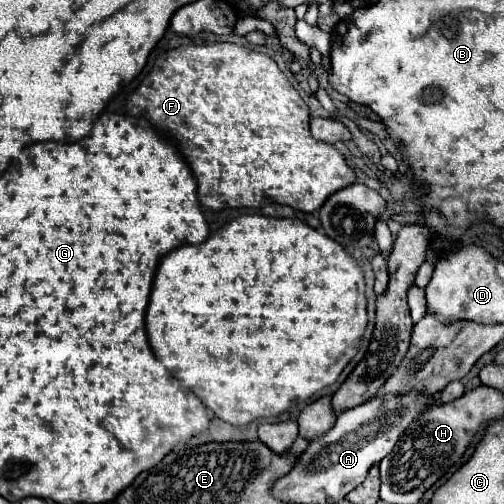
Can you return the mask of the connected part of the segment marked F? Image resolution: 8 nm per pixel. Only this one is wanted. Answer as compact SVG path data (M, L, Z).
M212 43L212 45L182 45L178 49L163 51L155 48L150 55L154 53L155 60L148 73L148 79L144 77L144 81L140 83L140 87L128 97L126 105L132 109L138 109L140 113L146 113L146 117L152 121L154 127L160 127L160 131L164 131L168 137L172 137L180 149L180 153L184 155L188 167L192 169L192 175L196 179L198 185L198 201L210 209L224 209L224 207L264 207L268 203L280 203L280 205L288 205L292 209L304 211L304 213L316 213L320 205L324 205L324 201L334 195L336 191L352 185L358 181L356 173L350 169L350 165L346 163L344 155L334 147L328 145L324 141L318 141L312 137L310 129L308 129L308 121L310 121L310 111L308 105L304 103L304 99L298 95L298 91L290 85L288 77L280 71L280 67L276 65L276 61L272 57L268 57L266 53L236 45L236 43Z

